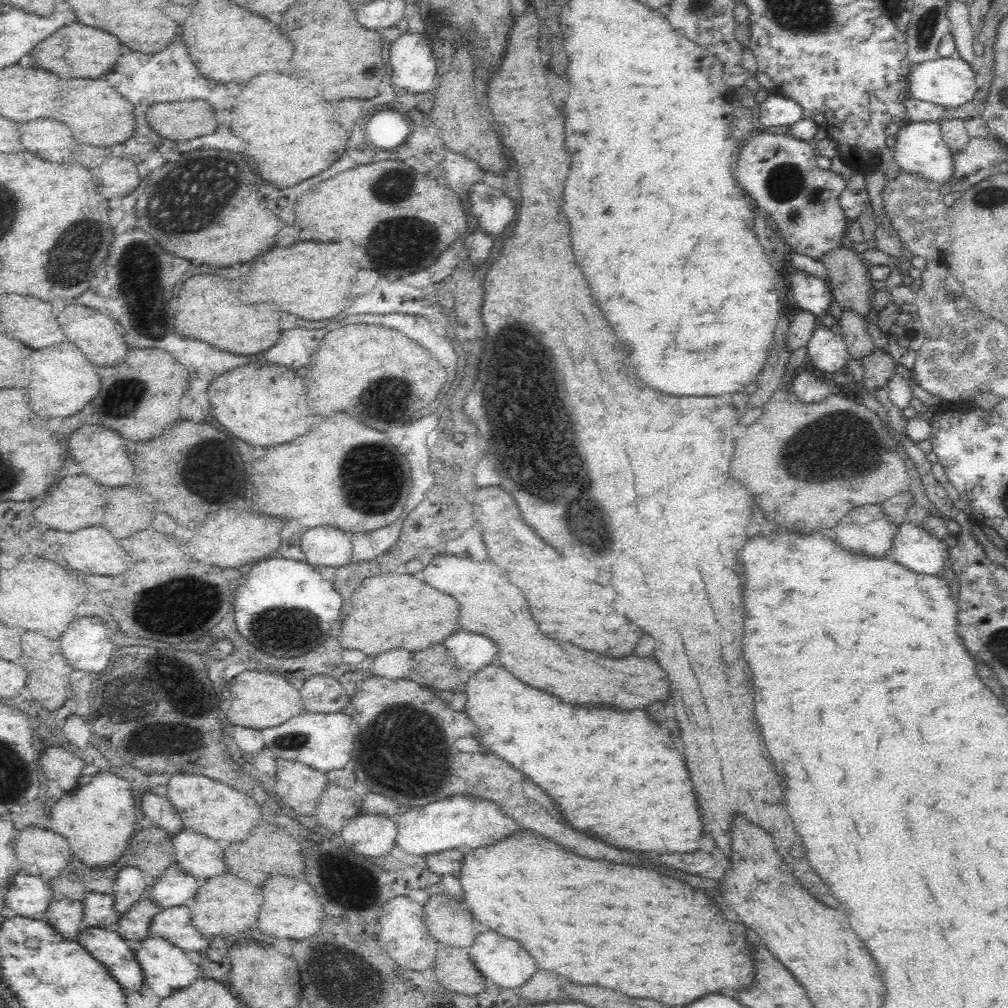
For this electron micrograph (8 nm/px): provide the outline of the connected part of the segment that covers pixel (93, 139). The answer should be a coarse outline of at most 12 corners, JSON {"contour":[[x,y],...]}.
{"contour":[[104,80],[62,86],[76,142],[114,146],[134,132],[128,100]]}

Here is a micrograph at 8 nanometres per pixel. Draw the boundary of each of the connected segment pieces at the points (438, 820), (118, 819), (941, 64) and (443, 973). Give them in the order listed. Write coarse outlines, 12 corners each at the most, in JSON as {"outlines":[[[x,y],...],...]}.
{"outlines":[[[454,795],[398,815],[416,856],[465,851],[522,829],[495,802]],[[102,771],[48,822],[73,860],[100,871],[136,826],[132,788]],[[960,57],[917,64],[916,100],[958,108],[976,94],[974,70]],[[441,947],[432,969],[463,995],[489,985],[460,947]]]}

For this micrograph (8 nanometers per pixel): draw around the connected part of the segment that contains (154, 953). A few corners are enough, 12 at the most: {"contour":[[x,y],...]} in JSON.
{"contour":[[162,937],[132,944],[146,986],[160,998],[202,978]]}

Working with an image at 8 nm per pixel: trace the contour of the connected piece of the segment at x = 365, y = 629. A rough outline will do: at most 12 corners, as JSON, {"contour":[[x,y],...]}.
{"contour":[[394,588],[394,604],[352,604],[343,649],[375,657],[444,642],[452,596]]}

